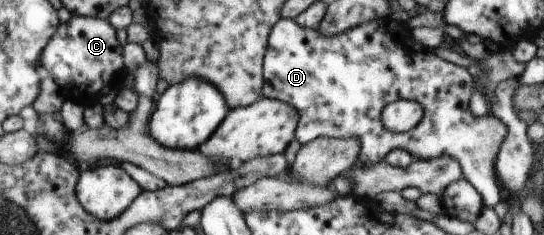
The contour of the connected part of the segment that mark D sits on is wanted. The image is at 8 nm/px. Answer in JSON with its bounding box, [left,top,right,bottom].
[263,17,506,208]

